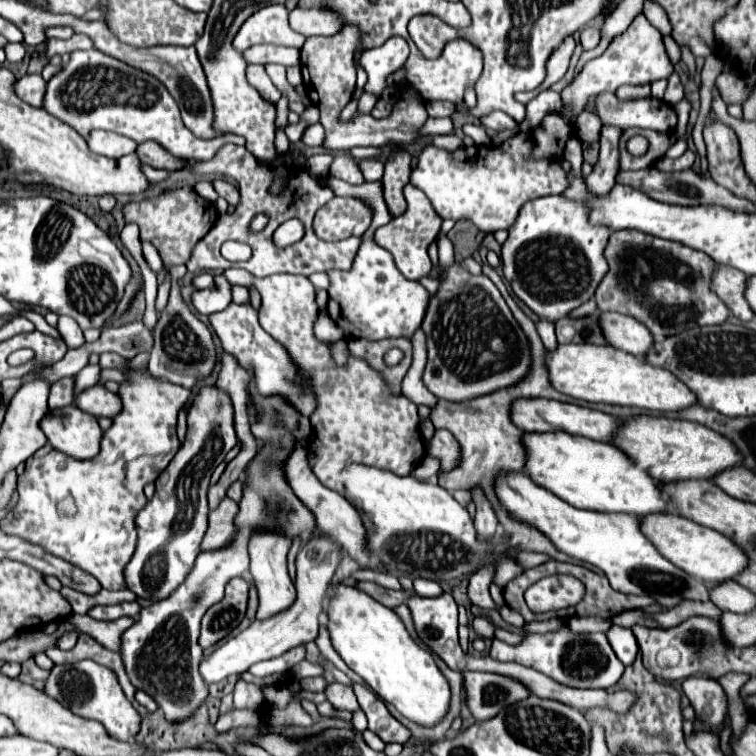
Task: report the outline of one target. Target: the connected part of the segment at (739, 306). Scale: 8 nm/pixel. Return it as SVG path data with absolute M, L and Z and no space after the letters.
M715 263L715 267L717 267L717 271L713 271L713 291L717 293L717 297L721 297L721 301L725 301L729 311L739 321L751 321L753 311L743 297L747 275L729 265Z

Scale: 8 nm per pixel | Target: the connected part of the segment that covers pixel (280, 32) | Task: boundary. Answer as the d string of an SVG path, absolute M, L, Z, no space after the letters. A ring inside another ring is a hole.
M285 5L263 7L241 25L237 37L233 39L233 45L245 45L245 49L249 49L257 43L271 43L301 49L305 37L289 29L287 17L289 11L285 9Z

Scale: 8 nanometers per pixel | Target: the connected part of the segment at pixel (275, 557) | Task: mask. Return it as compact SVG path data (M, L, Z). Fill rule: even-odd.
M253 533L249 539L249 557L251 557L251 577L259 591L259 611L257 619L267 619L281 609L287 609L295 601L295 585L287 573L287 551L291 547L289 537L283 533Z

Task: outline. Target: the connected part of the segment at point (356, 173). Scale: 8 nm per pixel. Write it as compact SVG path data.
M347 153L335 155L335 161L331 165L331 175L339 177L339 179L351 183L351 185L361 185L363 183L363 175L357 167L357 161Z

